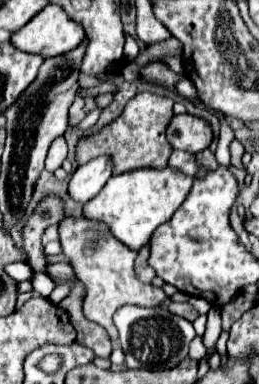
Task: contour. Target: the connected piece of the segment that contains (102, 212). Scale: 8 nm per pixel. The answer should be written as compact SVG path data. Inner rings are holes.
M169 165L163 169L143 167L129 173L113 175L101 189L101 193L93 201L85 203L85 217L103 221L111 229L111 233L121 239L121 243L125 243L133 251L139 251L145 243L149 243L153 231L173 217L173 213L189 195L191 187L193 179Z

